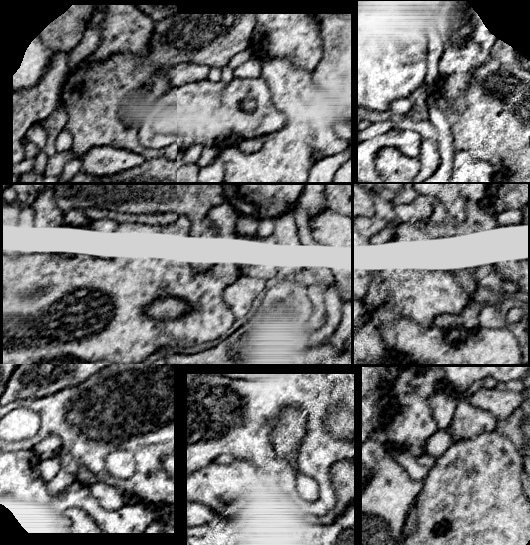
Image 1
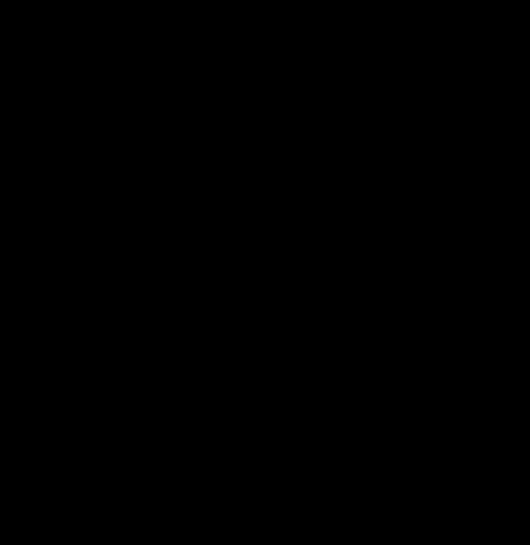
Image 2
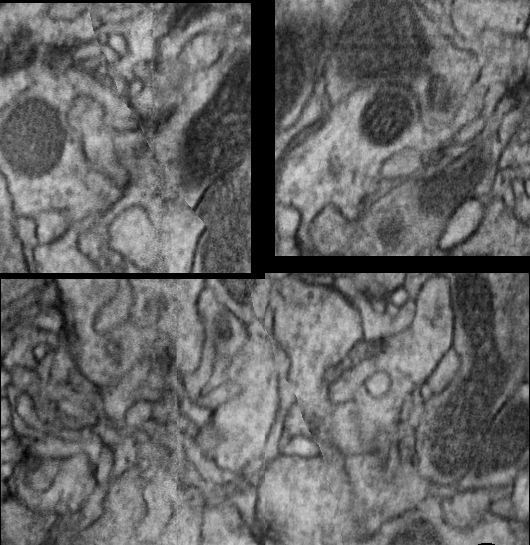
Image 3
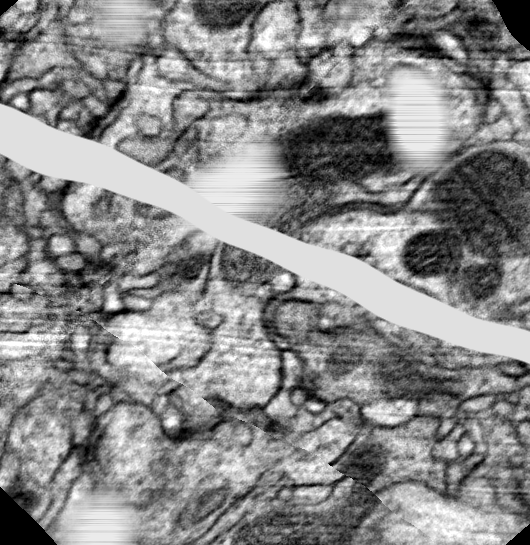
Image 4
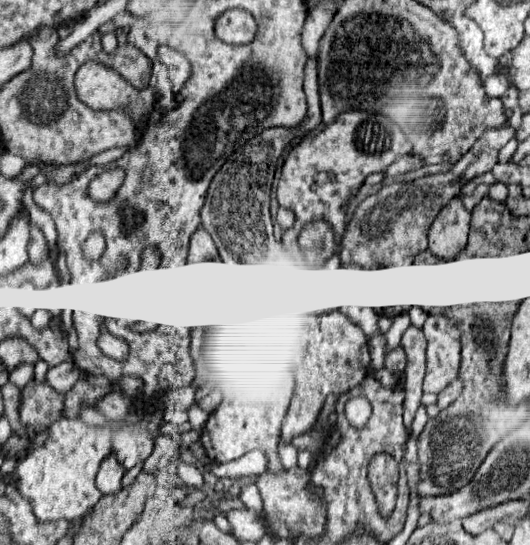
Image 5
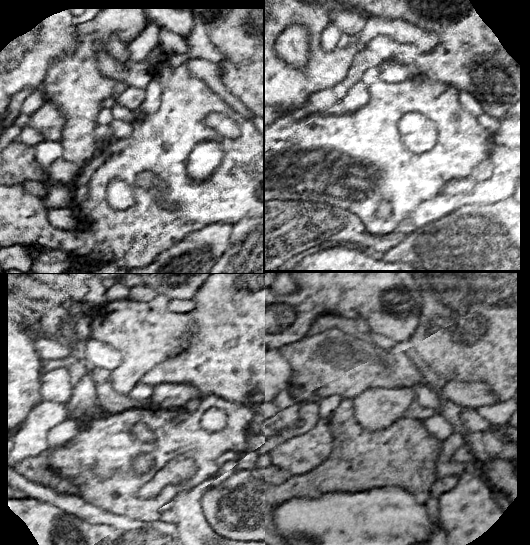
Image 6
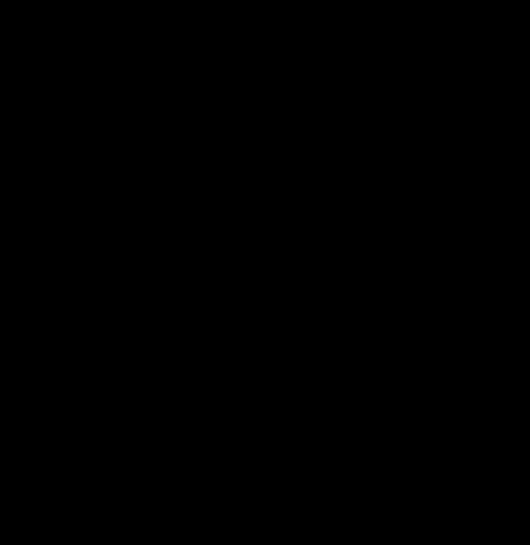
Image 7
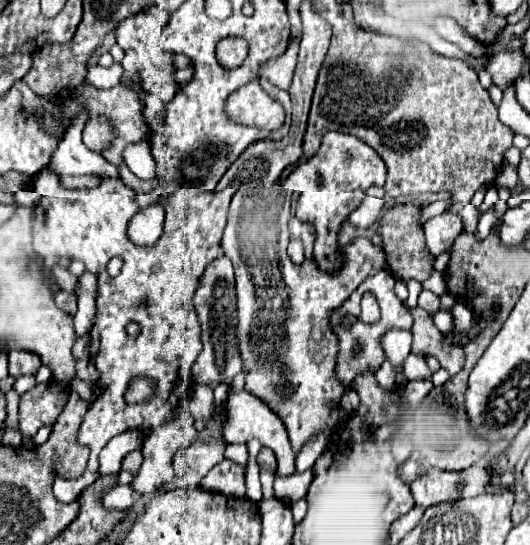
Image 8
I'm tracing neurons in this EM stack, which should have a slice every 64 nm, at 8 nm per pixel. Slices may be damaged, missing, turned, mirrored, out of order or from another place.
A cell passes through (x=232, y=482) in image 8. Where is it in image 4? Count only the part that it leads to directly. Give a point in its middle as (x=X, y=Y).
(x=81, y=430)

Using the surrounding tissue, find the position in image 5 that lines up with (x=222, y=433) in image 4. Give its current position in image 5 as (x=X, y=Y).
(x=345, y=425)

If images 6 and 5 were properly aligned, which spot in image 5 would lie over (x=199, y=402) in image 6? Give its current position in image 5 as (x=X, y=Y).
(x=334, y=415)

